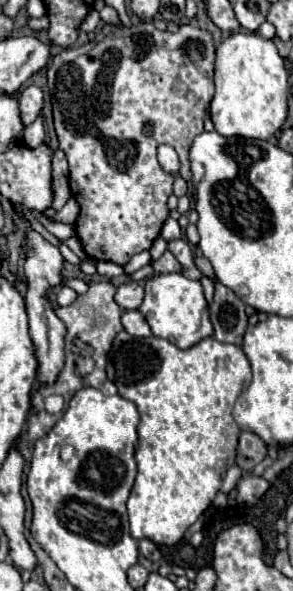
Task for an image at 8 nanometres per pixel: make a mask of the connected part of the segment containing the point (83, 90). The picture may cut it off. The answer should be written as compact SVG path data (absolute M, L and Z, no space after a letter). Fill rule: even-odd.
M139 22L131 28L119 24L119 26L105 26L103 30L103 40L99 40L95 44L95 48L91 48L89 52L81 54L79 48L67 48L63 52L59 52L49 70L47 70L47 78L49 78L49 90L51 90L51 102L53 102L53 120L55 120L55 132L59 138L59 148L65 152L67 162L69 162L69 188L73 198L79 204L79 218L75 222L75 232L85 248L85 252L89 254L89 258L93 260L109 260L115 262L119 266L125 266L131 256L149 250L153 240L159 236L163 222L169 216L169 208L167 208L167 198L173 194L173 176L165 174L157 162L157 146L159 144L169 144L175 148L175 152L179 154L181 160L181 178L185 178L187 182L191 180L191 170L189 170L189 148L191 142L197 134L203 132L203 122L209 116L209 104L213 98L213 64L215 64L215 44L213 44L213 36L207 30L195 28L191 24L185 24L179 28L179 32L161 32L157 30L151 22ZM153 124L153 134L145 134L145 126Z

